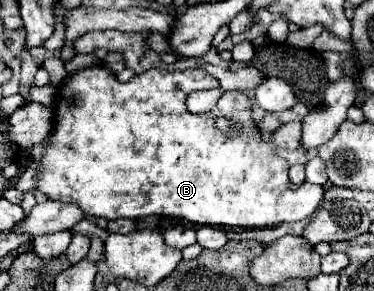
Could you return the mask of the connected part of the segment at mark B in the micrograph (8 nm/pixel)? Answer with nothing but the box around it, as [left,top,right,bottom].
[38,66,326,228]

